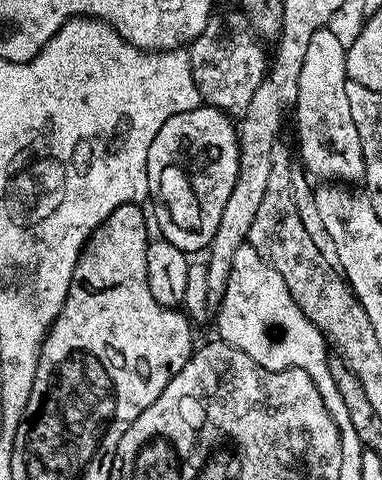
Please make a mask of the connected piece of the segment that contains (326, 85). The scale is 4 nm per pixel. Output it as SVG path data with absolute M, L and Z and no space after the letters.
M330 26L317 30L309 41L305 62L301 62L301 82L293 109L295 128L299 131L297 156L308 177L355 186L365 174L365 162L361 138L349 110L349 97L345 94L347 81L347 48L341 46Z

